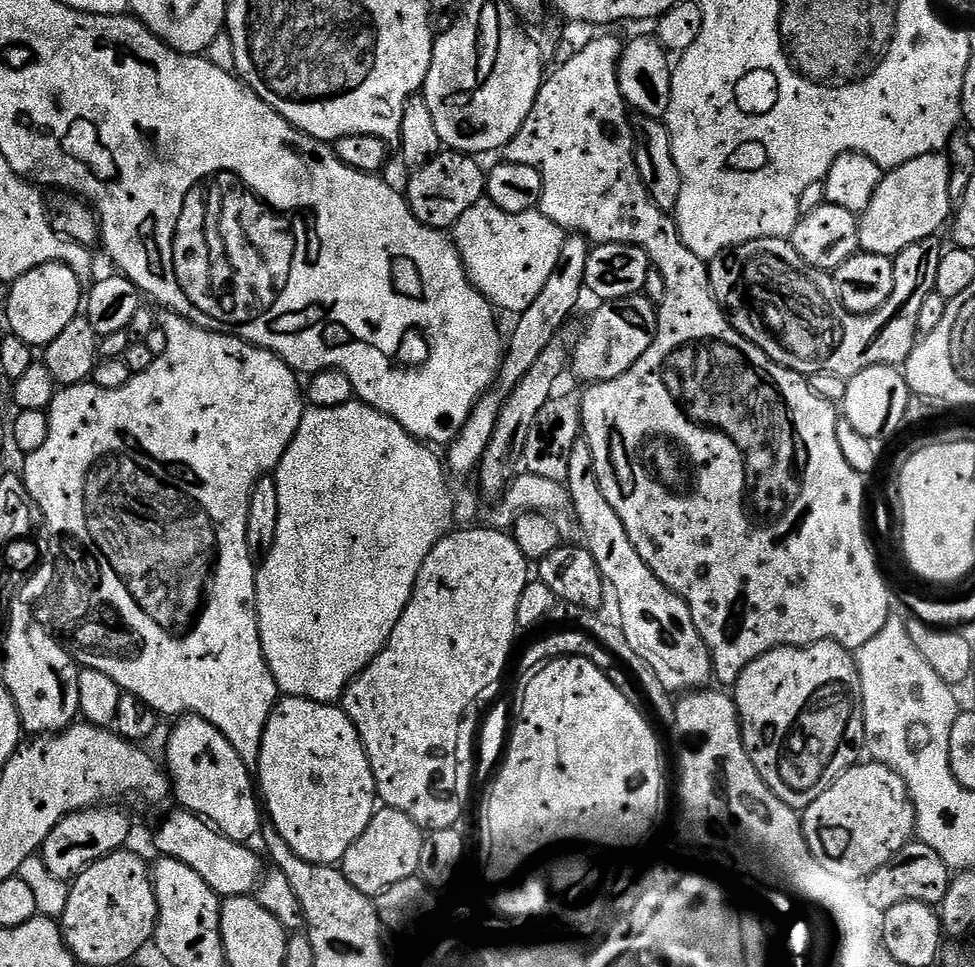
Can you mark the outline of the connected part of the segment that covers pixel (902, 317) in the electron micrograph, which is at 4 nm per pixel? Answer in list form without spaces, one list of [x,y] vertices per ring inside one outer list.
[[[939,235],[922,238],[922,242],[914,242],[914,246],[895,257],[894,290],[884,305],[870,314],[853,314],[846,310],[836,289],[833,273],[810,266],[810,262],[806,262],[787,239],[762,238],[736,248],[727,248],[711,260],[708,273],[712,291],[728,313],[732,325],[774,362],[809,378],[817,372],[851,378],[870,366],[903,365],[914,350],[918,339],[918,314],[922,311],[922,302],[926,302],[930,293],[936,290],[938,262],[942,262],[946,251],[946,244],[940,239]]]

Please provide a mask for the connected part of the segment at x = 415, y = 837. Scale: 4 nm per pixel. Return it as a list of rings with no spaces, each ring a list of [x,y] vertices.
[[[384,806],[372,813],[372,821],[366,826],[366,830],[346,850],[342,861],[342,871],[352,885],[362,890],[367,896],[375,897],[377,894],[389,888],[394,882],[404,880],[413,875],[420,867],[420,841],[422,829],[420,825],[413,822],[406,814],[398,810]]]

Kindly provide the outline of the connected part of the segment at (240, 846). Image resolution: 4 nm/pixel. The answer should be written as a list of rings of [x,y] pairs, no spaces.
[[[175,811],[157,826],[156,833],[152,836],[152,844],[160,851],[159,855],[161,857],[169,856],[186,866],[190,866],[190,870],[194,870],[194,874],[198,874],[198,878],[202,878],[202,882],[206,882],[206,886],[210,886],[210,890],[214,890],[216,895],[221,898],[249,895],[259,883],[262,875],[262,867],[260,868],[260,860],[256,857],[255,850],[248,848],[252,846],[226,838],[221,832],[216,831],[208,821],[201,820],[193,812]]]

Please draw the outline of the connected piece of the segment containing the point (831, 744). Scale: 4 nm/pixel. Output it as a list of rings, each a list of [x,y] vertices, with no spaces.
[[[823,640],[817,644],[805,644],[803,646],[781,646],[770,650],[766,654],[762,654],[754,662],[750,662],[750,666],[746,666],[742,670],[740,677],[736,679],[734,685],[734,699],[736,701],[736,708],[740,712],[740,722],[747,743],[751,745],[757,753],[759,753],[758,751],[765,752],[765,754],[776,763],[776,772],[784,779],[785,786],[793,788],[796,792],[812,792],[811,794],[819,794],[827,790],[846,769],[852,767],[853,764],[861,759],[860,751],[866,748],[866,745],[869,743],[866,722],[864,721],[862,678],[860,677],[860,670],[856,665],[856,657],[849,649],[842,647],[841,644],[837,644],[834,640]]]

